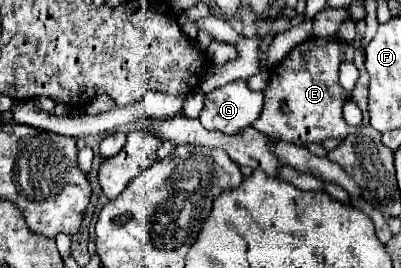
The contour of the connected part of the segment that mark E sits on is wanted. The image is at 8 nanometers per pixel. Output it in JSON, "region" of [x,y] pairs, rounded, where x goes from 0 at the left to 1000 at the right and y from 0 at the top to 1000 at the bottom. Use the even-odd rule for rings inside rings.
{"region":[[[838,138],[823,146],[763,146],[748,168],[738,168],[703,235],[693,235],[678,257],[673,310],[658,340],[658,407],[633,481],[653,489],[658,504],[678,519],[703,519],[723,526],[733,541],[763,541],[763,534],[803,534],[808,519],[823,511],[863,511],[868,496],[883,489],[858,437],[853,437],[853,399],[863,377],[883,377],[908,444],[903,466],[923,459],[918,437],[918,272],[908,257],[908,190],[898,175],[883,175],[863,153],[848,153]],[[858,228],[873,228],[888,243],[898,265],[898,287],[888,302],[888,325],[878,347],[858,340],[843,310],[848,280],[848,243]]]}

